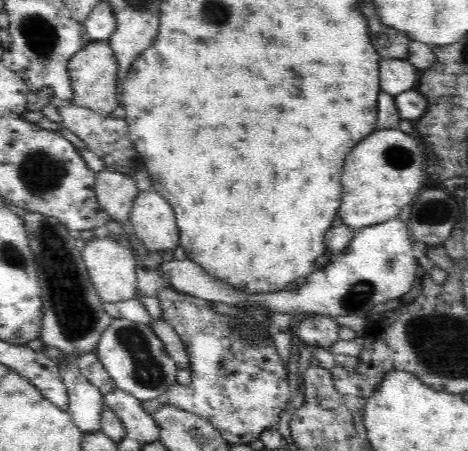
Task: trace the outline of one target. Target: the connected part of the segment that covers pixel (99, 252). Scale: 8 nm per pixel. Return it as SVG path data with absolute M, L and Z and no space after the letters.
M110 236L89 240L82 252L87 274L101 301L122 302L135 298L138 293L137 267L134 253L119 239Z

